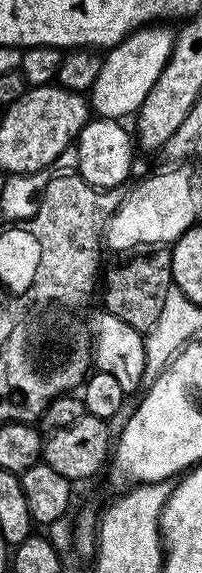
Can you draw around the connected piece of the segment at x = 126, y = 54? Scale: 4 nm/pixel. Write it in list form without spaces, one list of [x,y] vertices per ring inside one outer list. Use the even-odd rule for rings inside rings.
[[[139,26],[127,39],[105,52],[100,77],[96,77],[94,90],[88,95],[88,102],[97,118],[122,121],[125,115],[133,116],[140,105],[144,105],[144,97],[148,97],[152,85],[156,85],[156,77],[164,73],[164,65],[174,48],[175,32],[166,27],[169,26]]]

